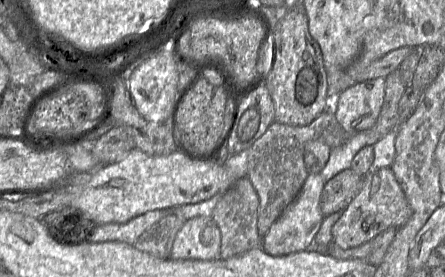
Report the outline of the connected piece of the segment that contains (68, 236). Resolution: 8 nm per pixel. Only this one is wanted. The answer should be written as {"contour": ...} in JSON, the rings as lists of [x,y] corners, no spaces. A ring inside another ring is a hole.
{"contour":[[[72,206],[49,212],[41,220],[48,227],[51,236],[65,244],[88,242],[89,235],[93,233],[93,228],[96,225],[85,217],[81,210]],[[85,222],[92,226],[91,231],[81,226]]]}

